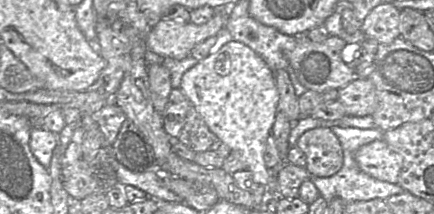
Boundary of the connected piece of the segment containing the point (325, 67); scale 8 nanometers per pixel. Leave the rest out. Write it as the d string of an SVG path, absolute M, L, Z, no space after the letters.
M306 35L297 37L296 47L287 53L287 59L300 83L308 90L322 92L328 89L341 89L351 81L358 79L356 66L359 64L360 48L355 52L354 60L344 62L342 51L346 47L345 40L338 36L329 36L322 42L314 42Z

